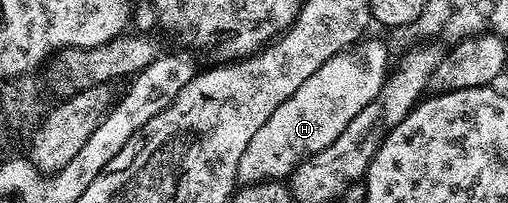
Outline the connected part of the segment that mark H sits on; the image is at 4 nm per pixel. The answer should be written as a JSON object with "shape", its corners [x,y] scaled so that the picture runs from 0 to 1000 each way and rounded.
{"shape":[[[722,207],[707,232],[709,286],[679,256],[642,296],[618,374],[587,429],[579,473],[539,532],[539,571],[500,650],[492,709],[484,709],[484,749],[476,749],[476,788],[469,788],[467,901],[486,921],[565,882],[591,798],[657,704],[689,591],[744,473],[768,365],[764,246],[748,207]]]}

